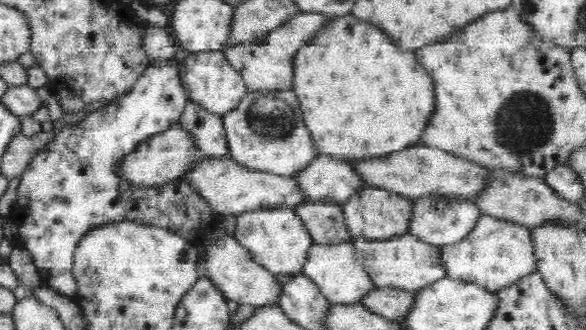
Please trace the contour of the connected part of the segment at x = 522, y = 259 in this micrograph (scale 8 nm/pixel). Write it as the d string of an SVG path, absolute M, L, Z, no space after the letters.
M485 214L475 229L460 243L443 246L442 259L452 279L479 283L491 292L515 286L521 279L538 272L532 230Z

